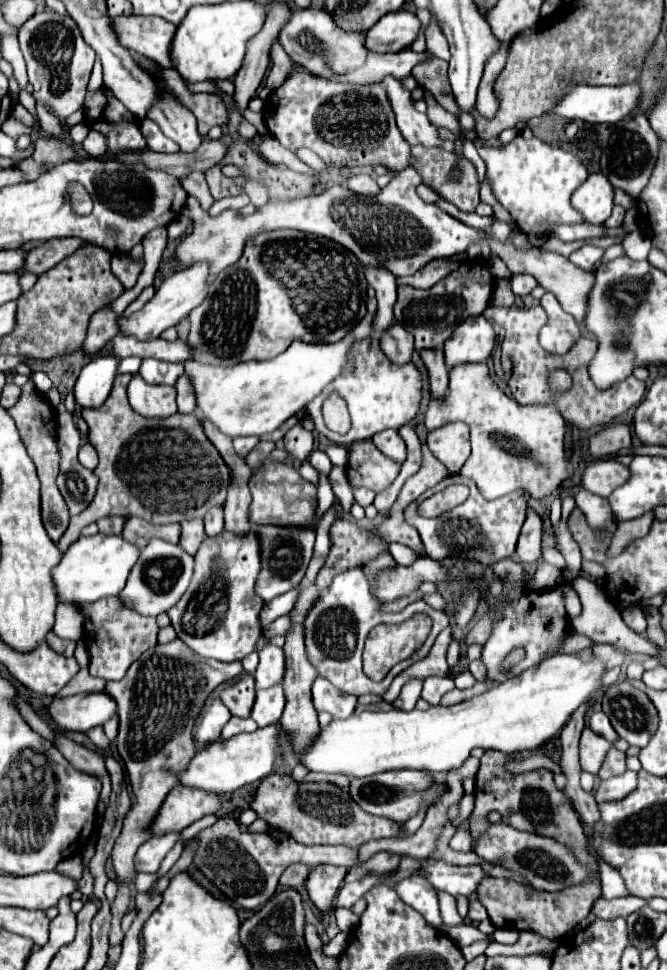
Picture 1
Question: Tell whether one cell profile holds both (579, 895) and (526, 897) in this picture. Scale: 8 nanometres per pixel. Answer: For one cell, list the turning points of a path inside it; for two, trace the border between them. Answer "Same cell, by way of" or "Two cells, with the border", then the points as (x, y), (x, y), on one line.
Same cell, by way of (561, 898)

